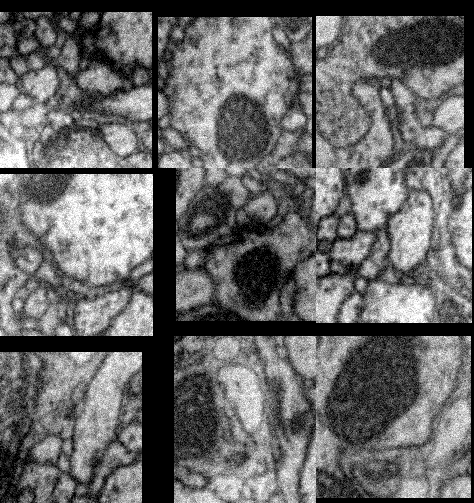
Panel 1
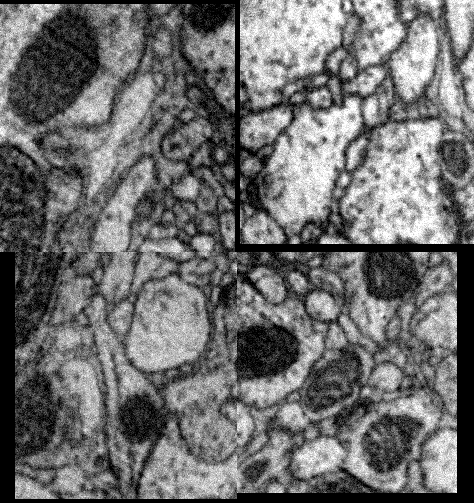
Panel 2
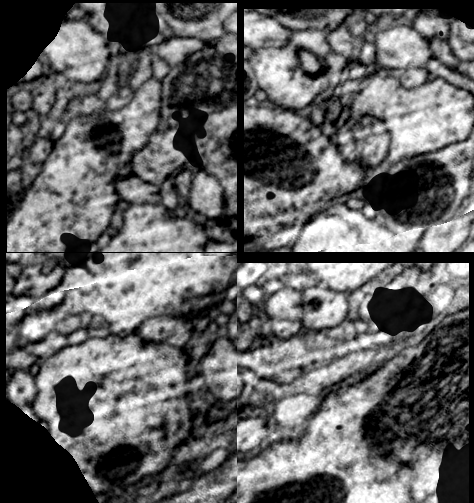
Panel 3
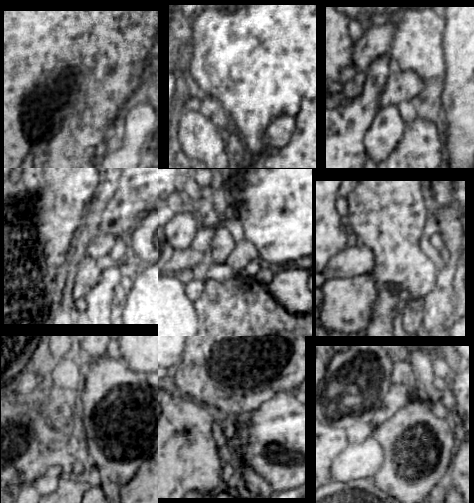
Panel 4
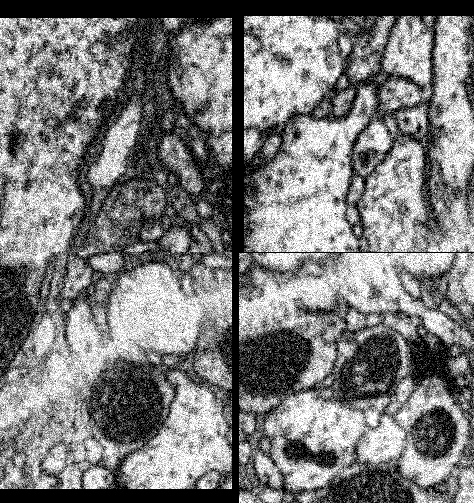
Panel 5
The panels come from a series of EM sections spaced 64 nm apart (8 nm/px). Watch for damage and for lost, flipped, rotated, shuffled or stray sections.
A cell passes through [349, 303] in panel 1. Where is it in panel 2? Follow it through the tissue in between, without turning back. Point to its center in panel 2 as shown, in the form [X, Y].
[355, 154]

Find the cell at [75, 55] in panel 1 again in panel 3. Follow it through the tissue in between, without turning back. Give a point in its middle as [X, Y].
[248, 272]

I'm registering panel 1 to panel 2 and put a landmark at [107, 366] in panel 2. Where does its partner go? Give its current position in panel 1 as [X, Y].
[266, 371]

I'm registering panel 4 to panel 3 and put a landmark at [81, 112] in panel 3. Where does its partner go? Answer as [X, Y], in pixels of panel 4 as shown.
[432, 294]

